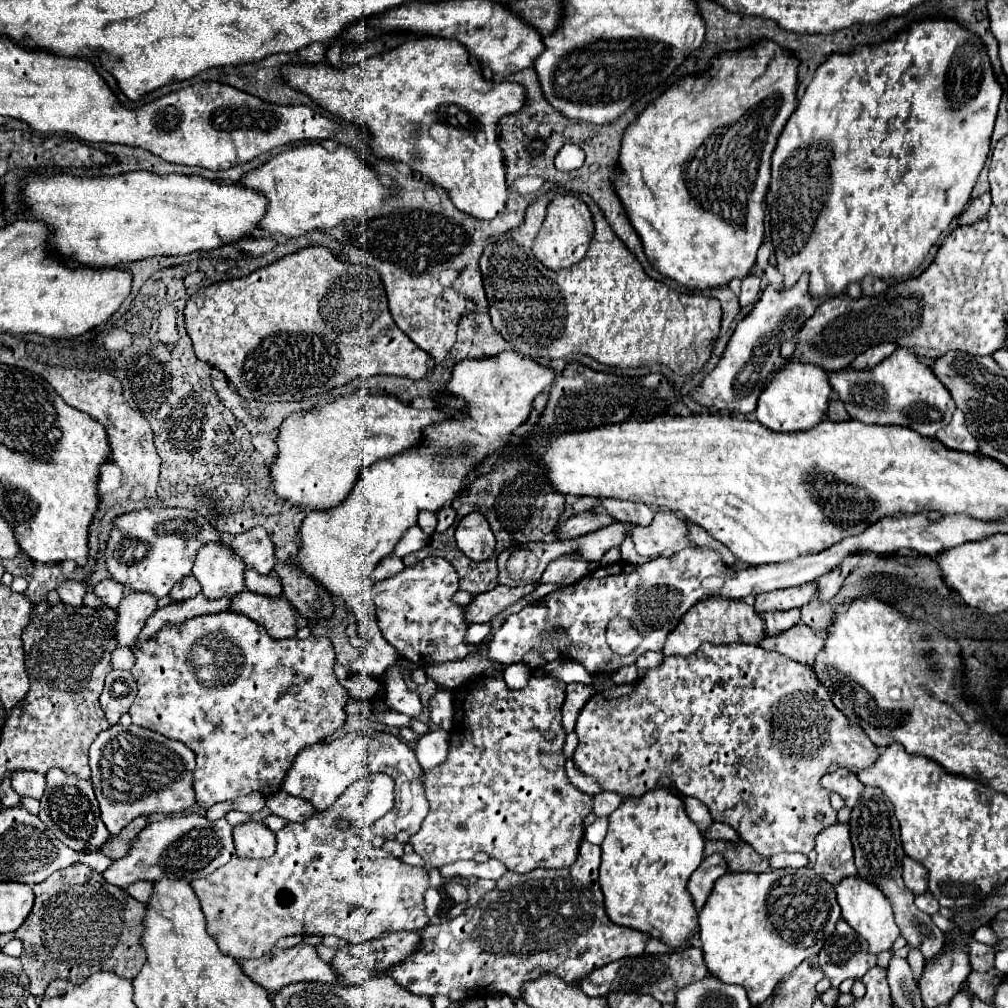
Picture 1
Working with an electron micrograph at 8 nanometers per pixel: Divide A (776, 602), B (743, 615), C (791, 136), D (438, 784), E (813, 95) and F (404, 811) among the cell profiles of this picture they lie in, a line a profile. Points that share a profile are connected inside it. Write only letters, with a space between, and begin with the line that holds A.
A
B
C E
D
F

